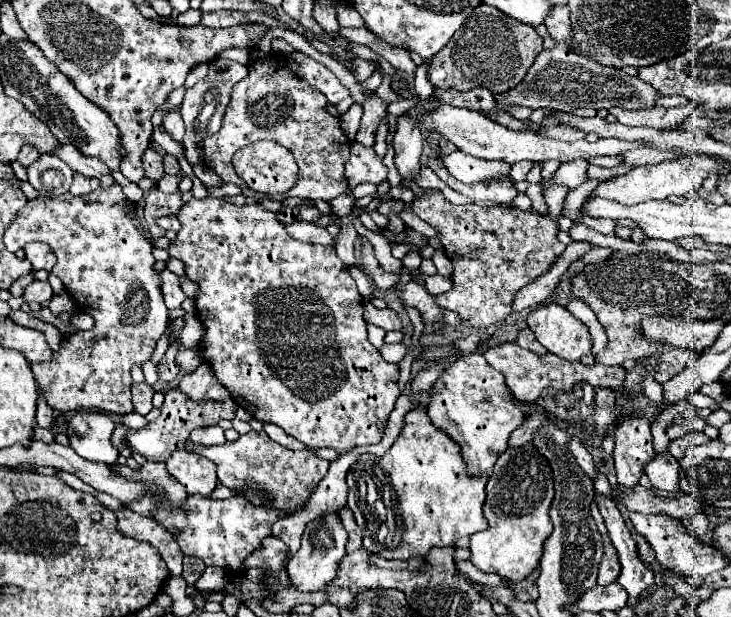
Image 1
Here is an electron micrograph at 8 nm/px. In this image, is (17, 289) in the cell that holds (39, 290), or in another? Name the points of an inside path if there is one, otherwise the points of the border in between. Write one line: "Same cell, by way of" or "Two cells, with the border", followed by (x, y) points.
Two cells, with the border (22, 296), (24, 294), (24, 289), (26, 289), (26, 287), (28, 287), (28, 285), (30, 285), (30, 283), (32, 283), (32, 281), (35, 280)

